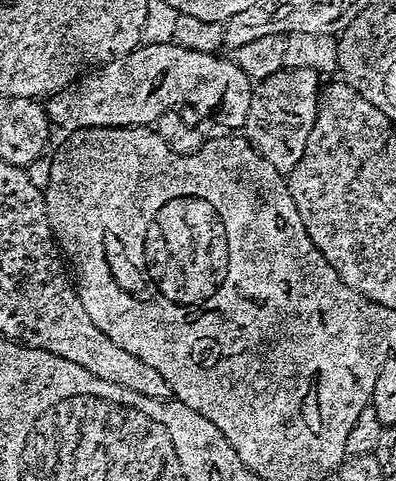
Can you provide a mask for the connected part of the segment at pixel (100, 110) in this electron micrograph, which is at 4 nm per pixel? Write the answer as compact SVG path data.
M175 41L164 44L141 44L134 52L122 56L118 60L108 62L95 72L89 72L82 78L76 79L62 92L51 94L43 103L44 111L48 113L48 121L68 134L76 134L80 130L94 128L126 128L127 126L151 127L162 116L162 112L170 112L177 108L189 106L197 110L204 118L225 126L225 131L243 131L246 116L250 112L250 91L254 83L251 78L238 68L231 57L219 58L220 54L213 52L198 52L190 48L177 46Z

